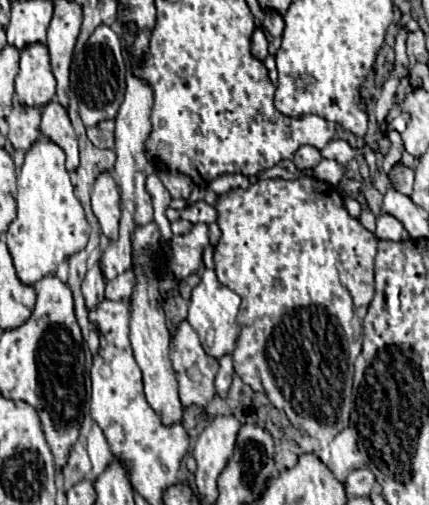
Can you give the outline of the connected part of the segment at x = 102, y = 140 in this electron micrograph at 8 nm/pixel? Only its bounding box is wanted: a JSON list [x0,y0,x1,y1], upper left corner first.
[88,120,114,148]

